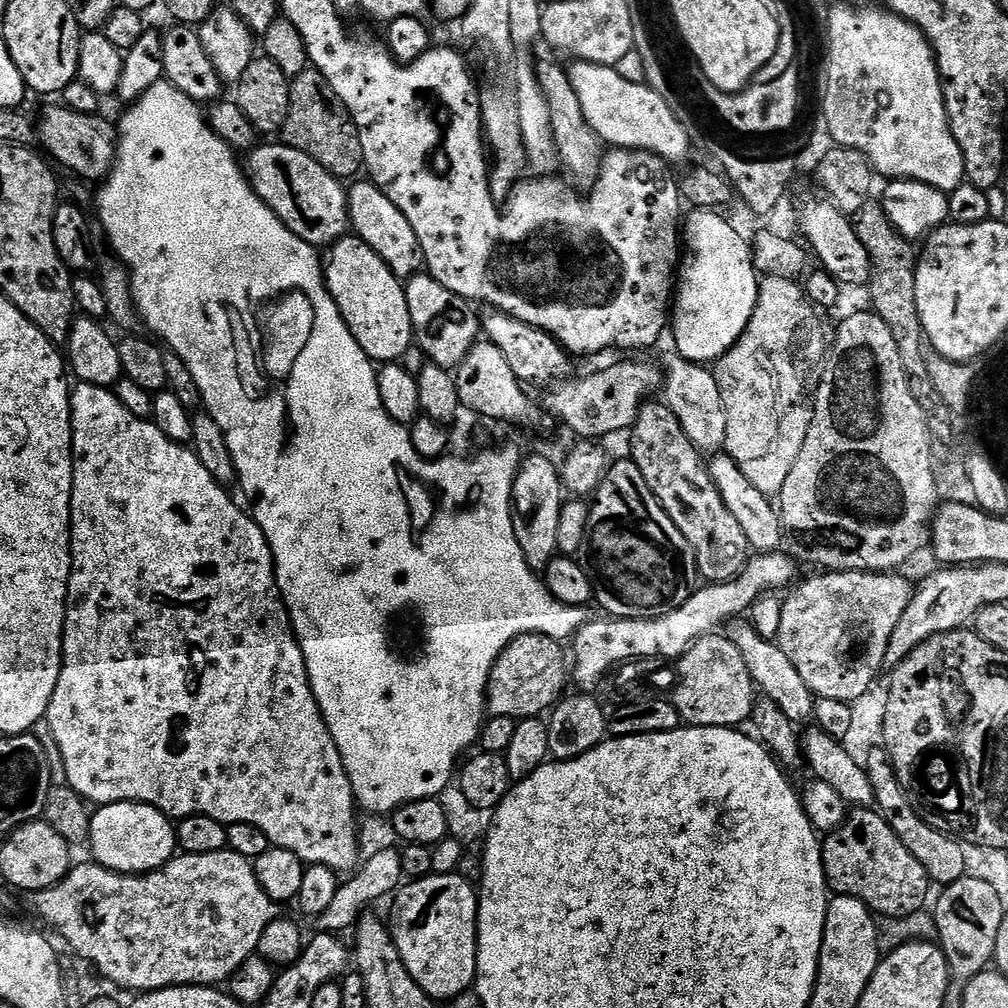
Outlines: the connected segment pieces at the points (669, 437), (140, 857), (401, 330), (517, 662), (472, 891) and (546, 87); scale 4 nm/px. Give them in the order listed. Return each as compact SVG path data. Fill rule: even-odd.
M664 402L652 403L643 405L630 429L630 459L642 470L646 486L670 514L674 526L682 530L682 538L690 542L697 573L704 575L705 581L724 584L736 577L750 559L746 533L738 526L738 518L726 510L726 502L722 502L722 494L708 473L705 457L683 432L678 418Z
M118 802L97 807L91 813L87 847L92 847L91 859L111 872L127 876L143 876L172 861L177 855L176 824L165 812L149 804Z
M355 234L341 237L328 253L322 268L324 282L358 346L373 362L396 362L404 358L400 356L406 355L408 347L414 344L405 285Z
M519 636L494 662L490 670L488 679L488 690L486 693L486 712L488 716L505 716L517 722L529 718L539 717L547 713L563 697L563 690L566 682L568 683L568 662L566 652L562 650L563 645L557 640L551 640L545 636Z
M458 874L428 875L405 883L395 893L396 909L392 912L390 931L398 954L410 977L426 995L436 1002L451 1001L469 991L476 982L476 906L478 892L473 881Z
M540 62L536 65L536 74L542 94L545 95L546 103L550 106L550 122L559 167L563 170L565 168L572 175L573 185L584 190L591 189L600 176L600 167L604 165L606 145L590 126L590 122L586 122L586 114L582 114L582 102L578 102L578 94L574 94L574 86L570 82L567 71L563 67L560 69L556 64Z

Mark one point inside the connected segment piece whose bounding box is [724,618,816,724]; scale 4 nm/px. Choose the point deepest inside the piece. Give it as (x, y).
(774, 675)

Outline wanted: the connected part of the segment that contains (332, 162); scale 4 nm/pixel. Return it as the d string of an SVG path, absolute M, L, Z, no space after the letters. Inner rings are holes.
M308 67L290 80L290 110L282 129L283 143L314 158L330 175L337 178L356 176L364 168L362 142L352 116L334 94L321 72Z

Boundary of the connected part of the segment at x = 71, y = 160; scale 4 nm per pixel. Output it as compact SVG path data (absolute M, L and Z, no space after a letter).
M63 106L46 109L40 124L38 120L38 140L44 143L43 151L57 165L60 163L62 167L77 172L82 179L103 181L116 162L118 128L113 121L111 124L102 117L103 115L100 114L95 116L78 114Z

